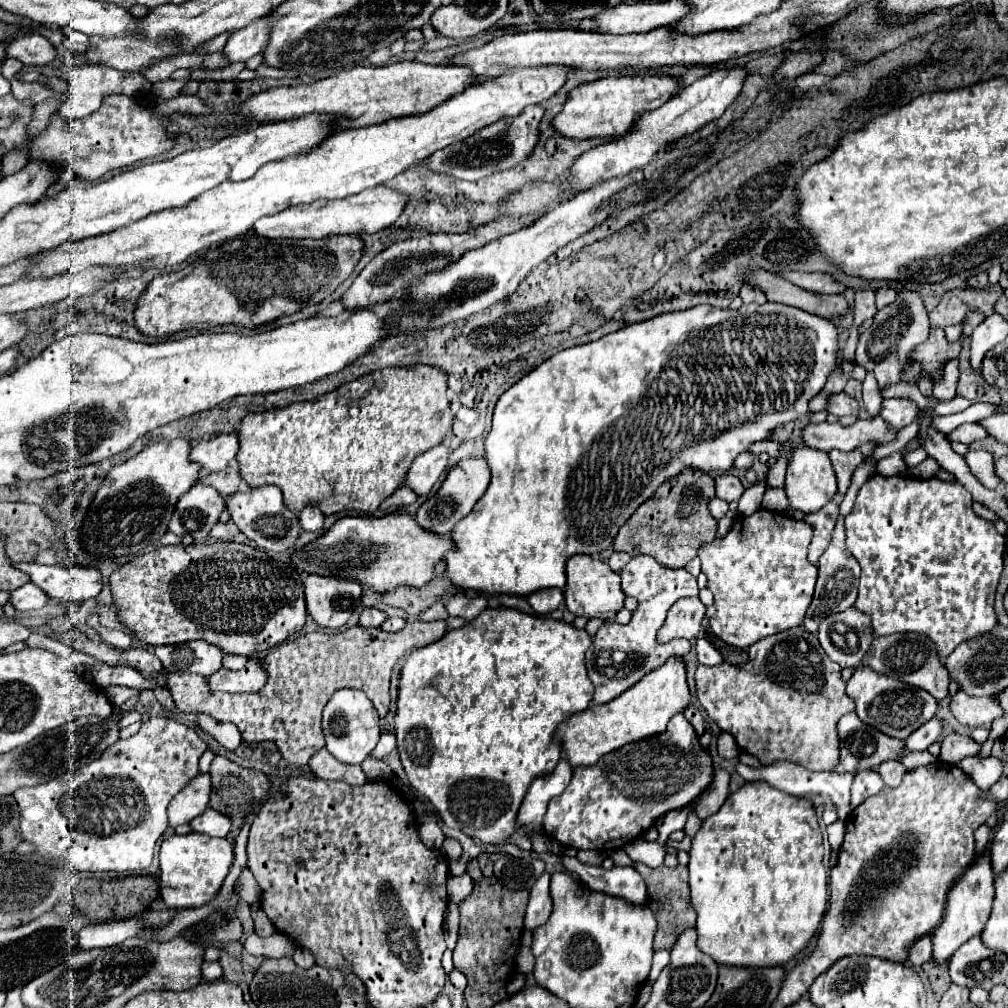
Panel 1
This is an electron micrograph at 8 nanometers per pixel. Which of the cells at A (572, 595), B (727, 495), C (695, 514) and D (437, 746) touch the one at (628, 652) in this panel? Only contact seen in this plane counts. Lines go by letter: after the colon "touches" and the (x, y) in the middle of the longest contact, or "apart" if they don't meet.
A: touches (621, 584)
B: apart
C: touches (658, 561)
D: touches (587, 672)

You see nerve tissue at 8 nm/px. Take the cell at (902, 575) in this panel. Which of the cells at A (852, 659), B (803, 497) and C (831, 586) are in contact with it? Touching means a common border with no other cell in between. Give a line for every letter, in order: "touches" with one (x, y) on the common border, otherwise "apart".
A: touches (868, 616)
B: apart
C: touches (854, 558)

